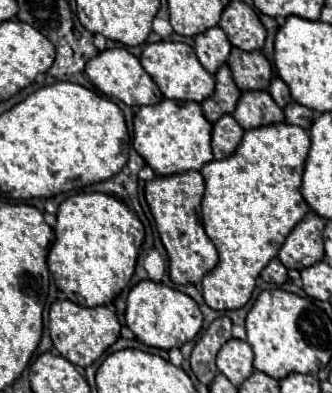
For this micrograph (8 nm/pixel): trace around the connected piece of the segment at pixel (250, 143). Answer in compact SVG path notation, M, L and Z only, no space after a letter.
M282 122L248 130L232 156L212 160L200 170L206 182L202 222L220 256L218 266L202 280L202 296L212 310L236 310L248 304L256 276L278 256L286 234L310 212L300 194L308 150L308 134Z

